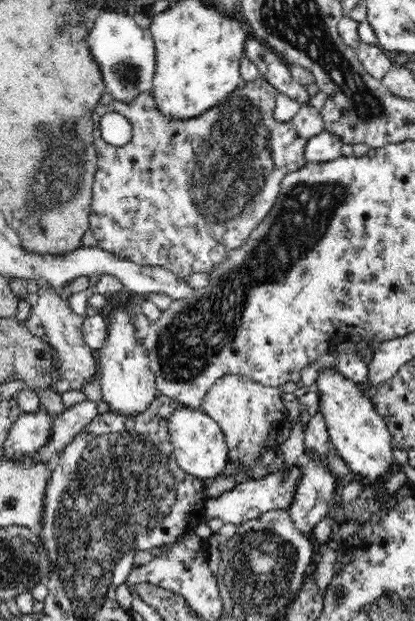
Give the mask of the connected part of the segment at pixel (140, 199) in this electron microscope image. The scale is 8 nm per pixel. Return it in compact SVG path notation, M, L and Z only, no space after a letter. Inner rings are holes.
M258 77L253 81L243 83L234 92L224 97L214 108L205 110L200 116L189 118L189 120L165 120L159 116L158 109L154 106L154 97L151 91L139 94L131 102L110 101L108 104L100 105L93 110L91 119L94 125L93 143L97 154L97 173L95 174L92 187L92 202L89 212L89 229L96 237L98 247L106 252L111 252L120 258L127 258L140 266L162 266L166 270L176 274L180 279L186 279L197 272L207 272L215 270L219 263L226 257L230 250L242 246L247 240L254 227L258 226L267 214L272 210L277 196L281 189L282 179L286 174L300 170L307 162L304 159L304 148L306 142L312 136L320 134L325 130L325 120L316 107L304 104L296 112L296 116L288 122L280 122L274 118L274 109L277 90L264 78ZM107 112L117 112L125 116L132 125L132 138L124 146L112 146L108 144L101 135L99 122Z

